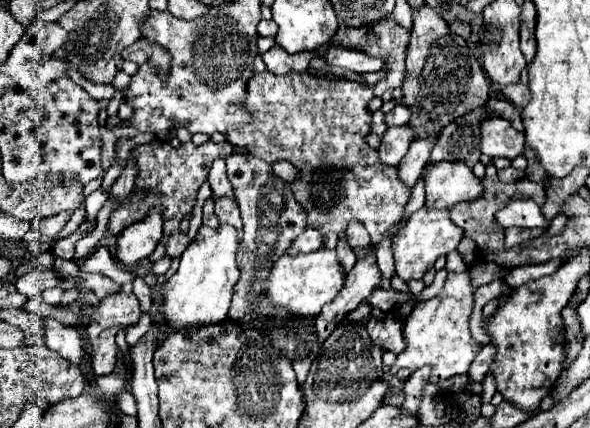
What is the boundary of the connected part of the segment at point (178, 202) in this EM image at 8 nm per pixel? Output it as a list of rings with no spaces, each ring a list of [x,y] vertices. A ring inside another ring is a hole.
[[[152,141],[148,145],[138,145],[132,151],[132,157],[134,157],[136,167],[138,167],[134,189],[140,189],[140,193],[146,193],[146,195],[144,197],[136,197],[136,201],[130,201],[128,205],[120,205],[120,209],[116,209],[114,215],[110,217],[108,231],[112,235],[116,235],[118,227],[132,225],[132,223],[144,219],[146,213],[150,213],[150,209],[160,207],[162,209],[162,217],[164,217],[162,243],[166,245],[166,255],[170,259],[178,259],[182,255],[182,251],[188,247],[188,243],[194,241],[186,233],[180,231],[180,221],[196,205],[198,189],[206,183],[208,171],[212,167],[212,161],[218,159],[218,157],[226,159],[232,153],[234,153],[234,145],[230,145],[228,141],[222,141],[222,143],[208,141],[208,143],[198,145],[198,147],[194,143],[182,143],[180,147],[172,147],[168,141]]]

